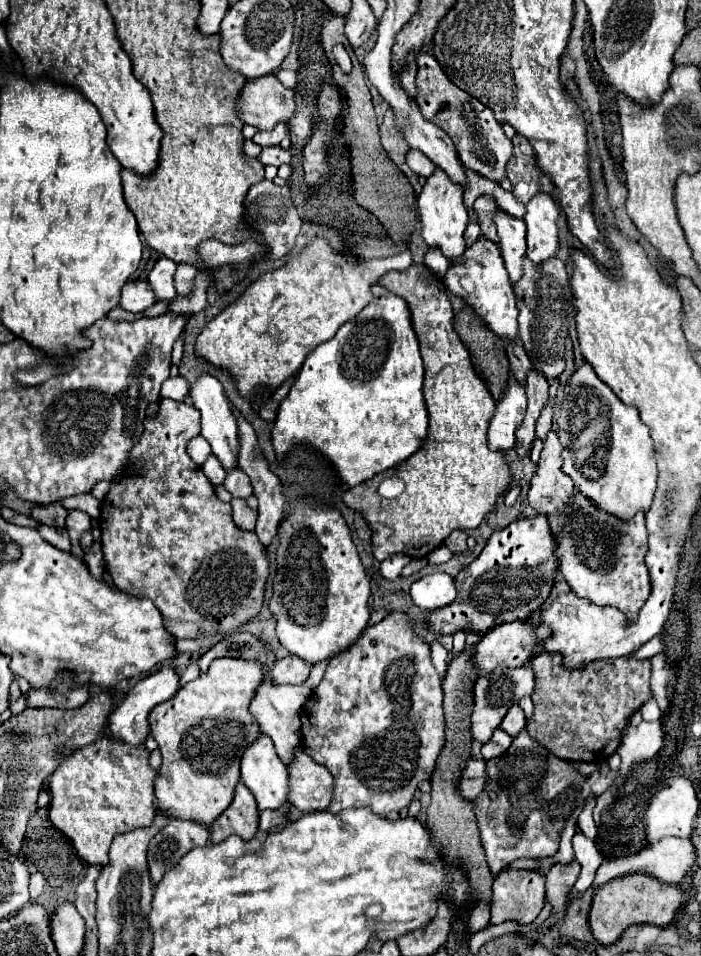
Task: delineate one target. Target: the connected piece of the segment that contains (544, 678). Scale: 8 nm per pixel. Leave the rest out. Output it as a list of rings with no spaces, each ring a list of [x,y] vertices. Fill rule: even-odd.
[[[541,652],[529,660],[531,670],[535,674],[535,688],[531,700],[535,704],[533,716],[527,722],[527,732],[533,740],[549,748],[555,756],[573,762],[601,762],[609,758],[619,742],[621,732],[629,722],[629,716],[641,708],[641,704],[651,696],[649,692],[649,676],[651,664],[649,660],[635,658],[617,658],[617,660],[597,660],[589,662],[585,668],[563,668],[561,656],[553,656],[549,652]]]

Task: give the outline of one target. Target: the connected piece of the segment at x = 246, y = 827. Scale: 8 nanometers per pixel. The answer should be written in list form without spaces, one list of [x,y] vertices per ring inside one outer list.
[[[237,784],[233,802],[229,808],[211,824],[211,842],[217,844],[231,834],[239,834],[243,840],[251,840],[259,830],[259,810],[253,794],[245,784]]]

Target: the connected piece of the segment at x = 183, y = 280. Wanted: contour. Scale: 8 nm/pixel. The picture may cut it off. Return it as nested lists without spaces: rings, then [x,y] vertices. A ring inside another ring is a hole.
[[[177,264],[175,276],[173,276],[177,294],[183,294],[183,290],[189,290],[193,286],[195,274],[197,274],[197,268],[193,268],[193,264]]]

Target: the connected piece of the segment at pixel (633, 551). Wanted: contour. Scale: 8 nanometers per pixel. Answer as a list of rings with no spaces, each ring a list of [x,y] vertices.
[[[555,432],[547,434],[537,472],[527,494],[529,504],[549,520],[555,540],[557,570],[563,574],[571,590],[597,606],[617,606],[633,624],[645,600],[651,596],[651,576],[643,562],[647,548],[645,512],[637,512],[631,520],[619,520],[597,508],[587,496],[575,490],[573,480],[563,472],[561,444]]]

